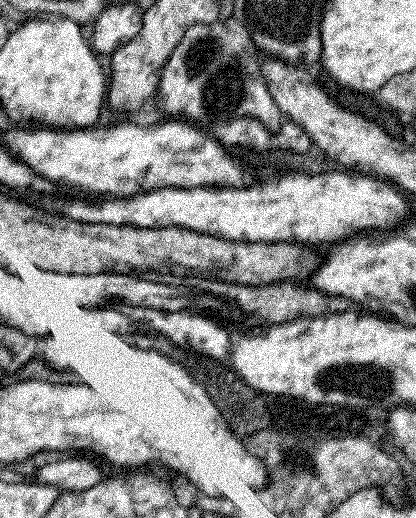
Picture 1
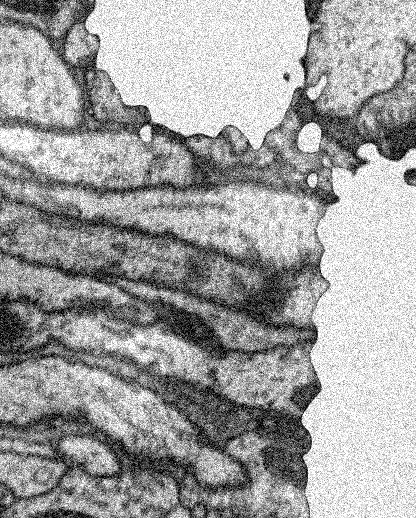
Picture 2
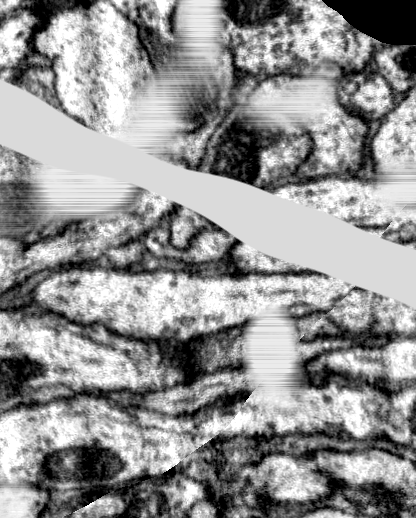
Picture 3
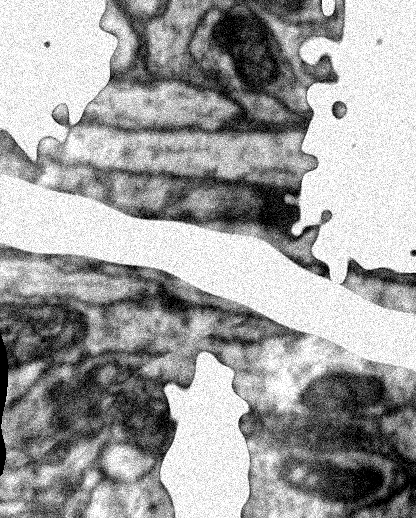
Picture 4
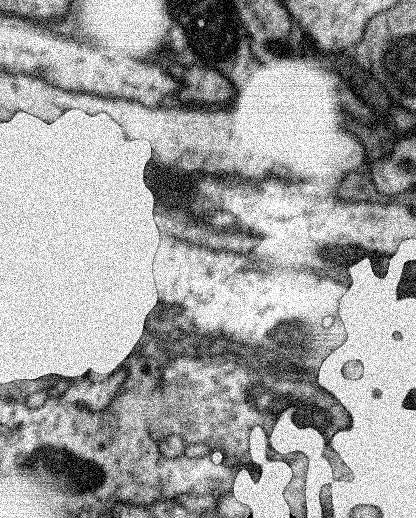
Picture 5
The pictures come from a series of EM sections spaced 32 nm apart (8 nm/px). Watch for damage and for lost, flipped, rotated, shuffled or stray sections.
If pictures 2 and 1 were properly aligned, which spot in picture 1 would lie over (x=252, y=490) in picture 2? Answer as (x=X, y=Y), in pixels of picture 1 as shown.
(x=265, y=491)

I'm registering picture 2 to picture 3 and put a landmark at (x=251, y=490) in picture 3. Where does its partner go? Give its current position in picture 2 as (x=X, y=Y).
(x=167, y=437)

